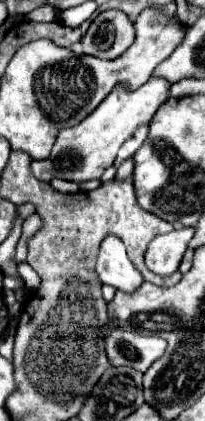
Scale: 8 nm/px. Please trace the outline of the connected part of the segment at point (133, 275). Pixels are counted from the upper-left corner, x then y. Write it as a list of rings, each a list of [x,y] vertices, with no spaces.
[[[113,234],[101,242],[97,256],[97,274],[103,284],[111,284],[123,292],[133,292],[143,282],[141,274],[127,258],[125,244]]]

